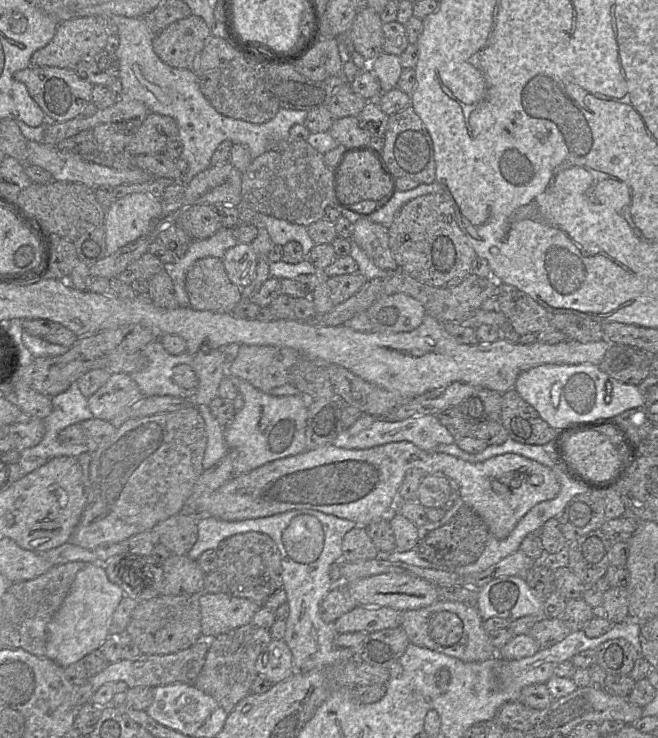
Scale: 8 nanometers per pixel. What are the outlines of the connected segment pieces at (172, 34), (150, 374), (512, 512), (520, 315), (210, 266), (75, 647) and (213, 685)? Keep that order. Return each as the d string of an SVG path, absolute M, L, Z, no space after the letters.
M191 14L154 35L152 47L164 63L195 70L196 60L210 36L210 26L200 16Z
M155 339L143 349L147 367L130 374L144 397L181 397L181 388L172 379L172 369L179 364L192 364L193 356L184 352L171 355L163 347L160 339Z
M401 441L384 444L381 446L376 446L368 449L345 449L337 447L335 445L326 445L321 448L314 450L305 450L302 453L296 454L295 456L289 456L286 458L278 459L267 463L259 468L256 468L248 473L242 475L234 475L227 482L225 482L221 487L214 490L208 496L202 496L197 501L197 510L195 512L181 512L181 513L190 513L196 517L198 516L211 516L225 521L242 521L255 518L269 517L275 514L297 510L297 509L307 509L307 510L316 510L325 514L330 514L341 519L351 520L356 523L356 527L367 527L372 521L380 519L382 517L387 517L389 520L389 515L395 511L395 505L398 501L398 491L404 480L406 473L411 469L419 469L424 476L429 474L441 474L448 478L449 481L453 481L457 484L460 497L464 503L464 506L471 508L475 511L487 525L491 536L497 539L505 539L509 536L512 530L515 528L520 519L535 505L546 500L555 498L560 492L560 483L559 480L552 468L544 466L534 460L528 459L521 455L516 454L503 454L494 456L490 459L487 459L480 463L471 463L459 458L456 458L452 455L445 454L438 451L424 451L416 447L410 442Z
M496 281L493 298L497 300L499 311L505 315L506 322L510 323L520 336L532 333L537 337L537 342L544 342L547 344L557 344L568 340L568 337L563 331L556 329L549 322L549 312L529 295L520 291L515 286L498 283Z
M208 256L189 268L185 288L195 310L230 312L241 300L241 289L228 278L222 259Z
M86 563L77 572L67 596L46 627L45 657L67 667L98 650L110 636L110 619L123 597L122 589L108 579L103 563Z
M252 623L209 639L209 650L203 667L194 681L195 686L213 697L227 713L230 713L250 694L251 684L258 675L257 658L272 640L269 629Z

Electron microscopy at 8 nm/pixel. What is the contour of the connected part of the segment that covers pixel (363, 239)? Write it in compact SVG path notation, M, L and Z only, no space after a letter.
M368 217L359 218L352 224L353 240L380 269L400 271L389 247L388 228L374 223Z

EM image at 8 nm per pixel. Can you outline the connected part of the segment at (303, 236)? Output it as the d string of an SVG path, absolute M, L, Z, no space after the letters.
M264 213L258 214L260 227L264 227L273 244L285 245L289 241L297 241L301 244L304 258L315 245L309 236L307 226L299 225Z

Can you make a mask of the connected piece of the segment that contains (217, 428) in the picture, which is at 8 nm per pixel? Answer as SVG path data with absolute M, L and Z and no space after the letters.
M196 405L202 416L207 435L207 445L203 458L203 469L207 470L221 460L229 451L224 439L224 426L221 425L211 414L208 405Z

